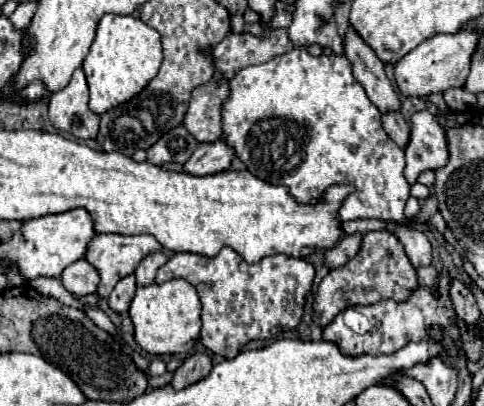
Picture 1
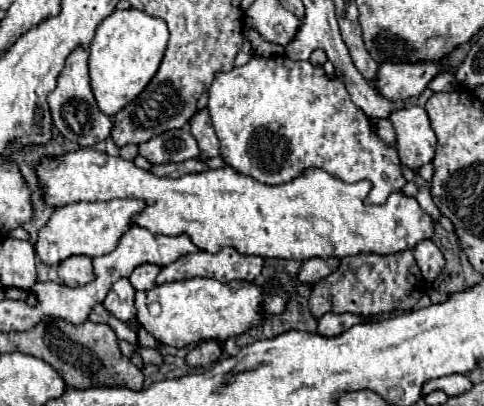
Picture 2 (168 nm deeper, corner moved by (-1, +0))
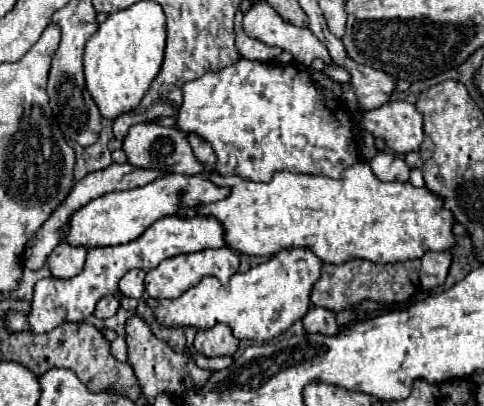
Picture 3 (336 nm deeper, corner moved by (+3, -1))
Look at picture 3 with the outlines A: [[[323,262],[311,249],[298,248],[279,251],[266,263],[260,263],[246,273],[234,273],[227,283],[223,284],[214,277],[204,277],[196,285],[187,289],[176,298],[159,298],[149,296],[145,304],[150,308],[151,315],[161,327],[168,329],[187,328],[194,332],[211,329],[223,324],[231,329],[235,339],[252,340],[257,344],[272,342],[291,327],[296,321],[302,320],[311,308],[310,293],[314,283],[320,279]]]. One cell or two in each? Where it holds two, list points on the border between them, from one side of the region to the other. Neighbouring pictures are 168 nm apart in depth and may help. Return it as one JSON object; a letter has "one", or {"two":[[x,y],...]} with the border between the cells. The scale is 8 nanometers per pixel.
{"A":"one"}

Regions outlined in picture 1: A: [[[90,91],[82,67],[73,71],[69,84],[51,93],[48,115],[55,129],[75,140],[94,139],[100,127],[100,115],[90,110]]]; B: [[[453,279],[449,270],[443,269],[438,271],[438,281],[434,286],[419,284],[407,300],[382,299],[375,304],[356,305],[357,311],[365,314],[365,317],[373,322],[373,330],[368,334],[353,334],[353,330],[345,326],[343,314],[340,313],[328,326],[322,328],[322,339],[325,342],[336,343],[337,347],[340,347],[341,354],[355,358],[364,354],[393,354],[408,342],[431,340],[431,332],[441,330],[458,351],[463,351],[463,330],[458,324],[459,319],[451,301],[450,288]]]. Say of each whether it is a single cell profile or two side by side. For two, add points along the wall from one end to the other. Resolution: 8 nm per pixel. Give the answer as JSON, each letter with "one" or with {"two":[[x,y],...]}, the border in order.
{"A":"one","B":"one"}

